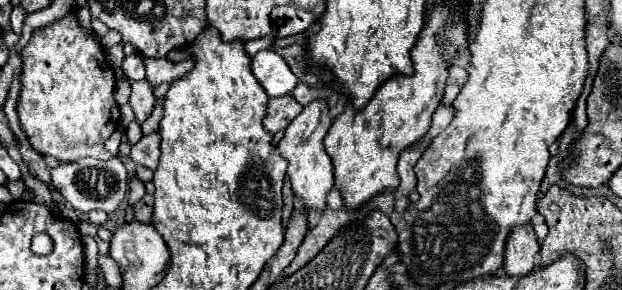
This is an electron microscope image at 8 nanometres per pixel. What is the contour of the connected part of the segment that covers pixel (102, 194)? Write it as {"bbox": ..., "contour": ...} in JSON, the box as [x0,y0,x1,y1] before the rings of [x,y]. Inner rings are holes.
{"bbox":[50,158,126,212],"contour":[[[80,158],[76,162],[66,162],[56,168],[50,168],[52,186],[60,192],[64,202],[80,212],[90,210],[104,210],[114,212],[126,194],[126,168],[120,162],[120,158],[112,158],[108,162],[96,160],[96,158]]]}

